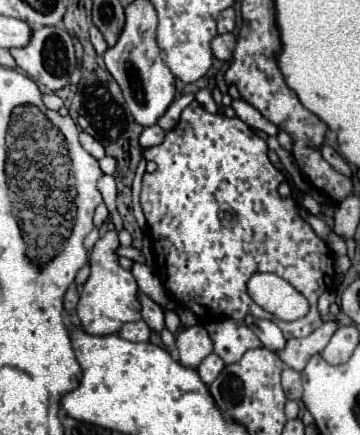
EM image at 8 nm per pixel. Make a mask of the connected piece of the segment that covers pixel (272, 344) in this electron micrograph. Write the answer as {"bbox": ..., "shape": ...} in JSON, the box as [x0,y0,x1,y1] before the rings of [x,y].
{"bbox":[253,319,285,351],"shape":[[[259,319],[255,321],[253,325],[253,331],[255,335],[259,337],[259,341],[269,349],[269,351],[281,351],[285,347],[285,337],[281,333],[281,329],[273,323],[273,321],[267,321],[267,319]]]}

